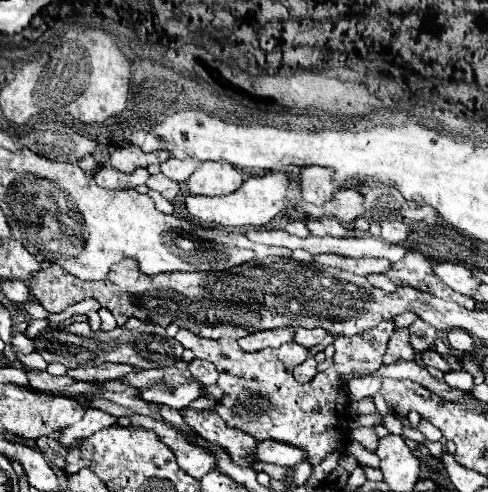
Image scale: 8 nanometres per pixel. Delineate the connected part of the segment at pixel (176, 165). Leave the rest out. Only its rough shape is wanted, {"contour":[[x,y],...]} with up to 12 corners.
{"contour":[[167,159],[161,171],[177,183],[191,177],[199,163]]}

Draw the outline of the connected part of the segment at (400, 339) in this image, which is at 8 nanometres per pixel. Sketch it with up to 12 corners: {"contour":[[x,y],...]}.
{"contour":[[395,329],[385,363],[415,359],[409,345],[409,329]]}

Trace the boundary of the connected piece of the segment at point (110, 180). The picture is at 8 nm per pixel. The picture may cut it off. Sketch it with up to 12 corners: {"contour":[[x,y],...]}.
{"contour":[[101,165],[93,179],[105,189],[135,189],[147,183],[143,167],[123,173]]}

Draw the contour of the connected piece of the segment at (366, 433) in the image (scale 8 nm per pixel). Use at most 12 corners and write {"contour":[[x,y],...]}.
{"contour":[[371,427],[349,431],[353,441],[359,441],[367,451],[377,449],[379,437]]}

